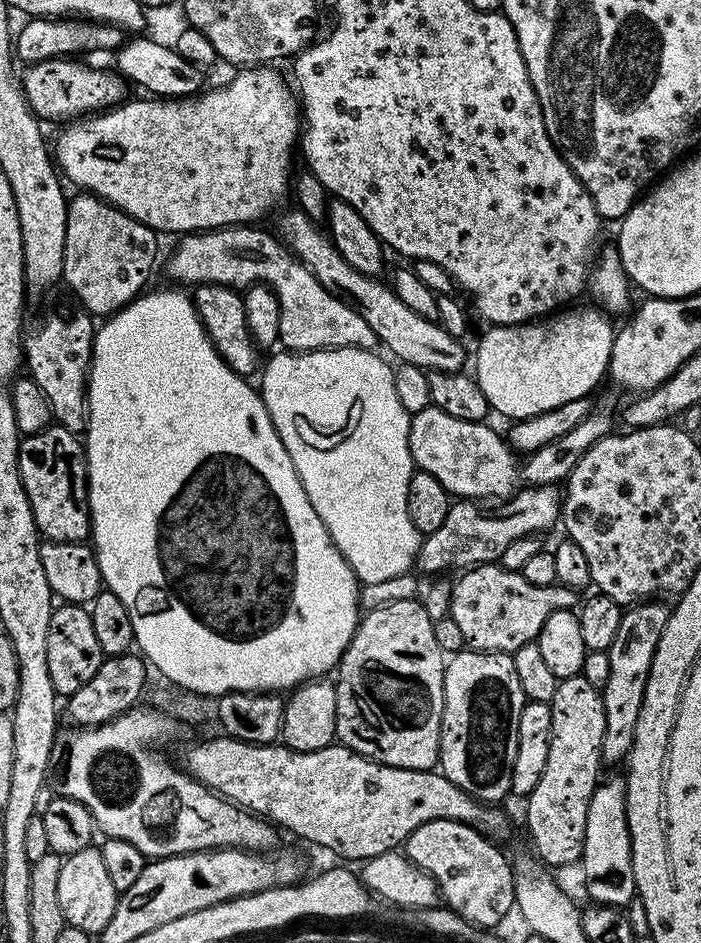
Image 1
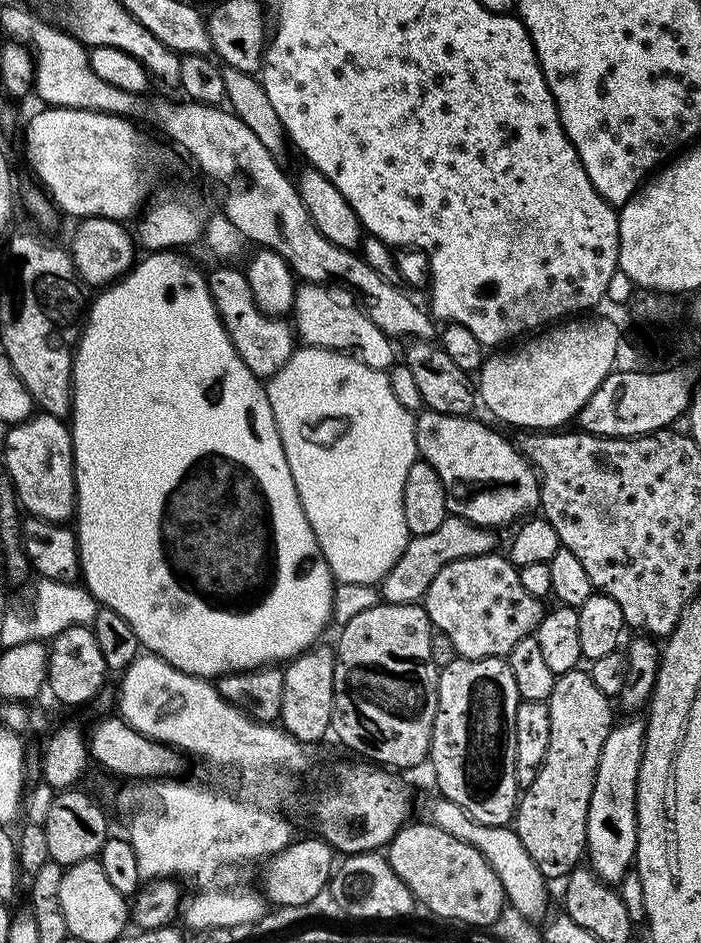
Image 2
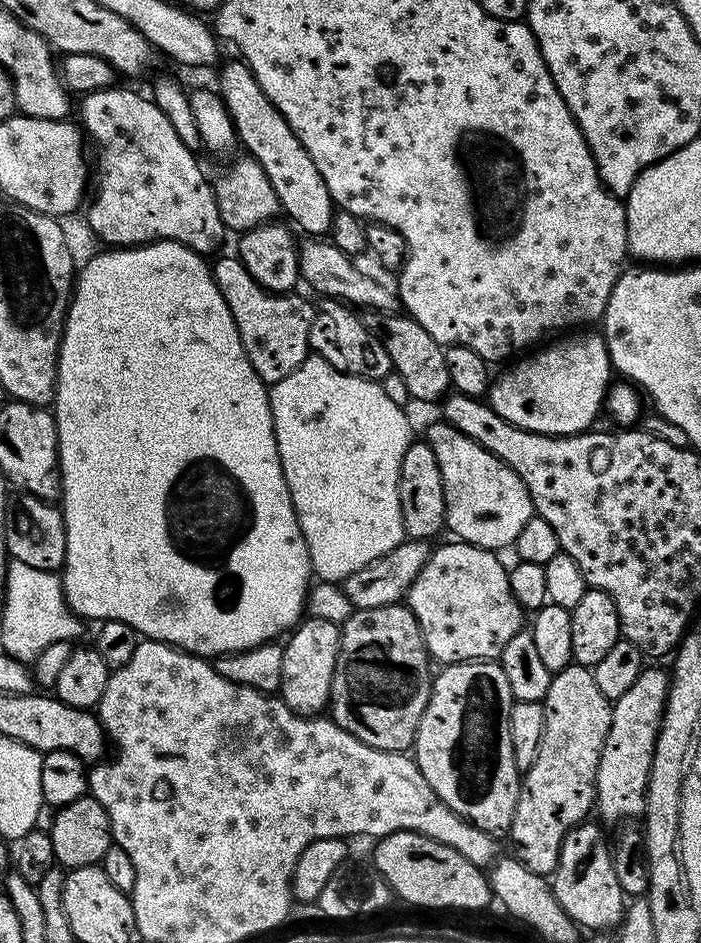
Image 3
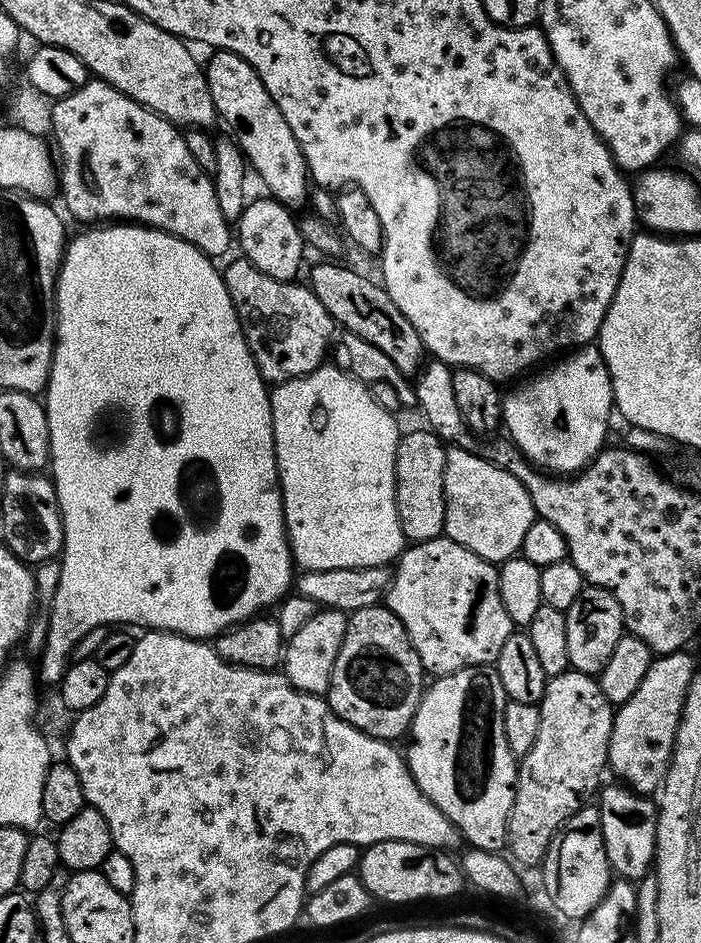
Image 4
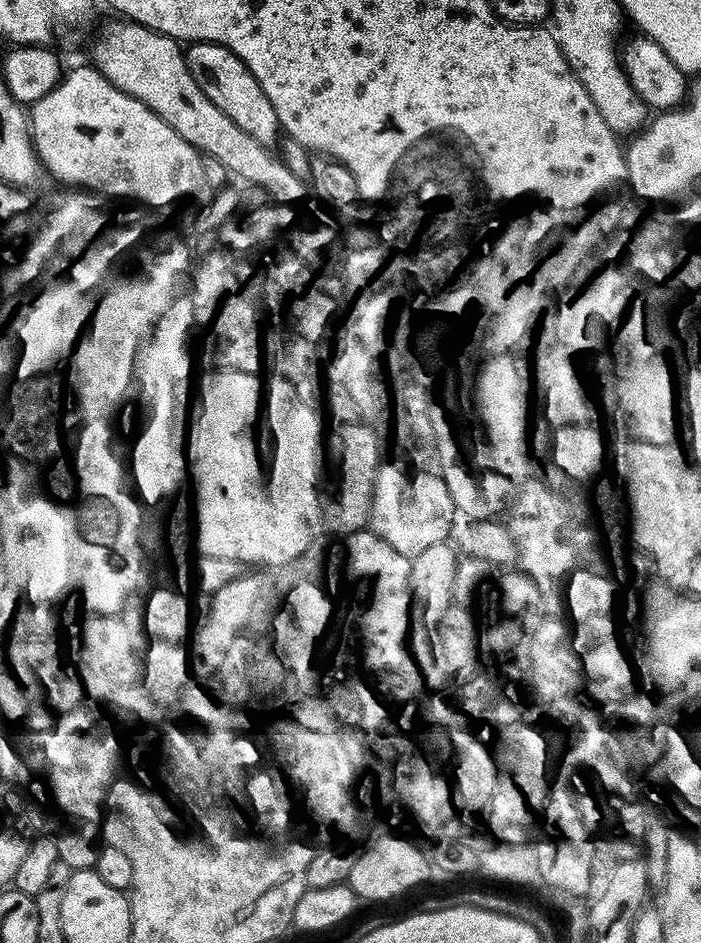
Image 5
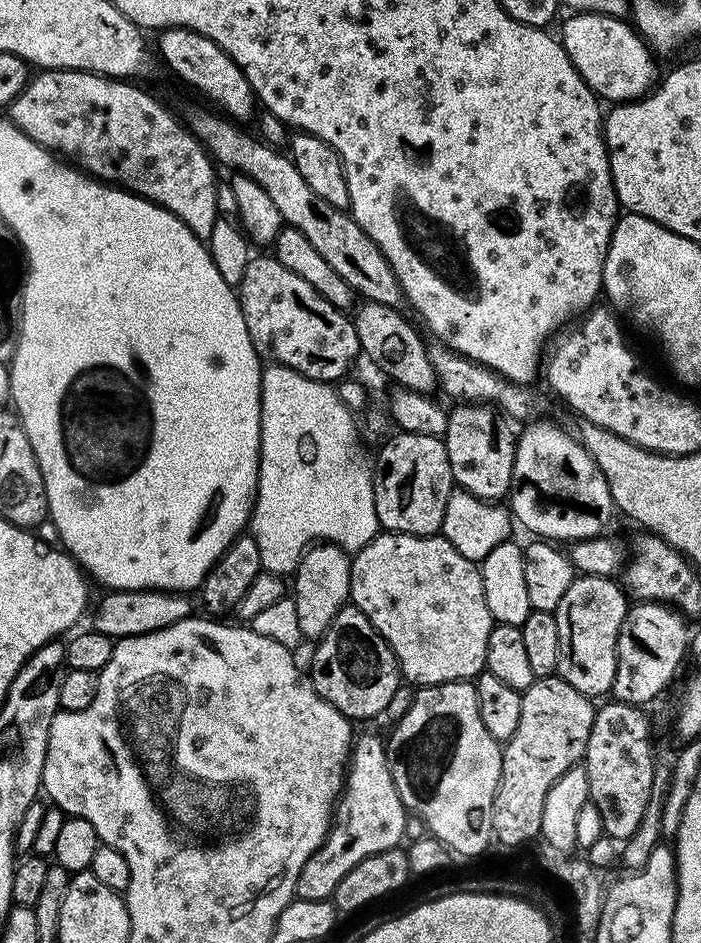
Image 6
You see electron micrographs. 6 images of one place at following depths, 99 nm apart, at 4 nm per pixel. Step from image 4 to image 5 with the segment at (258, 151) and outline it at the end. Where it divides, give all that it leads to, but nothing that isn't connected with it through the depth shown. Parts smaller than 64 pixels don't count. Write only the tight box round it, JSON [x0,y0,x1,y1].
[184,42,281,146]

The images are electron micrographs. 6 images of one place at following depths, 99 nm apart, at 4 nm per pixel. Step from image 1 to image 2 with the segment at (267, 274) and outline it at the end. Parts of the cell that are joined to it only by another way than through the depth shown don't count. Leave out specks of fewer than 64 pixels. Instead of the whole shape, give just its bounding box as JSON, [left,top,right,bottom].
[290,283,398,372]

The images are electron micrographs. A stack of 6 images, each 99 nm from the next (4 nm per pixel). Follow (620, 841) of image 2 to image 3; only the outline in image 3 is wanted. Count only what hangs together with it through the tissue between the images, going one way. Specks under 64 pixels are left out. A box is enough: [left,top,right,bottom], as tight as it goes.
[595,666,670,824]

